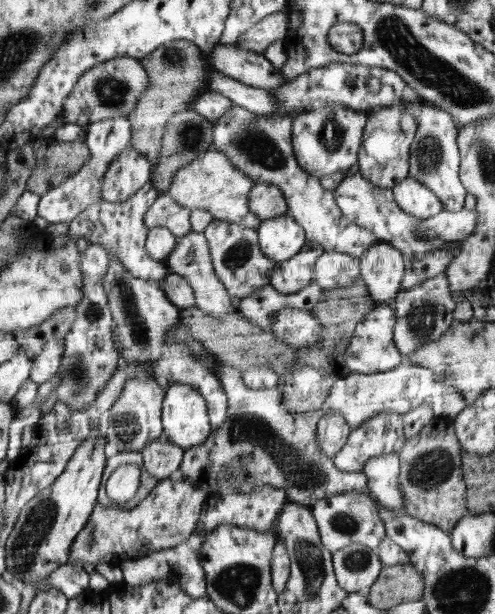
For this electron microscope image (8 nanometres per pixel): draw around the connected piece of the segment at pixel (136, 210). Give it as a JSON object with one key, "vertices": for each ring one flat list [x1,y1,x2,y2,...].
{"vertices":[[148,181,137,193,123,203,111,203,102,199,68,223,67,236,74,241,78,237,82,237,88,243,102,245,110,255,116,257,116,260,133,277,157,283,161,286,170,271,165,261,154,260,148,254,146,248,148,227,144,224,144,217,148,207,153,205,154,200,160,194,156,187]]}

